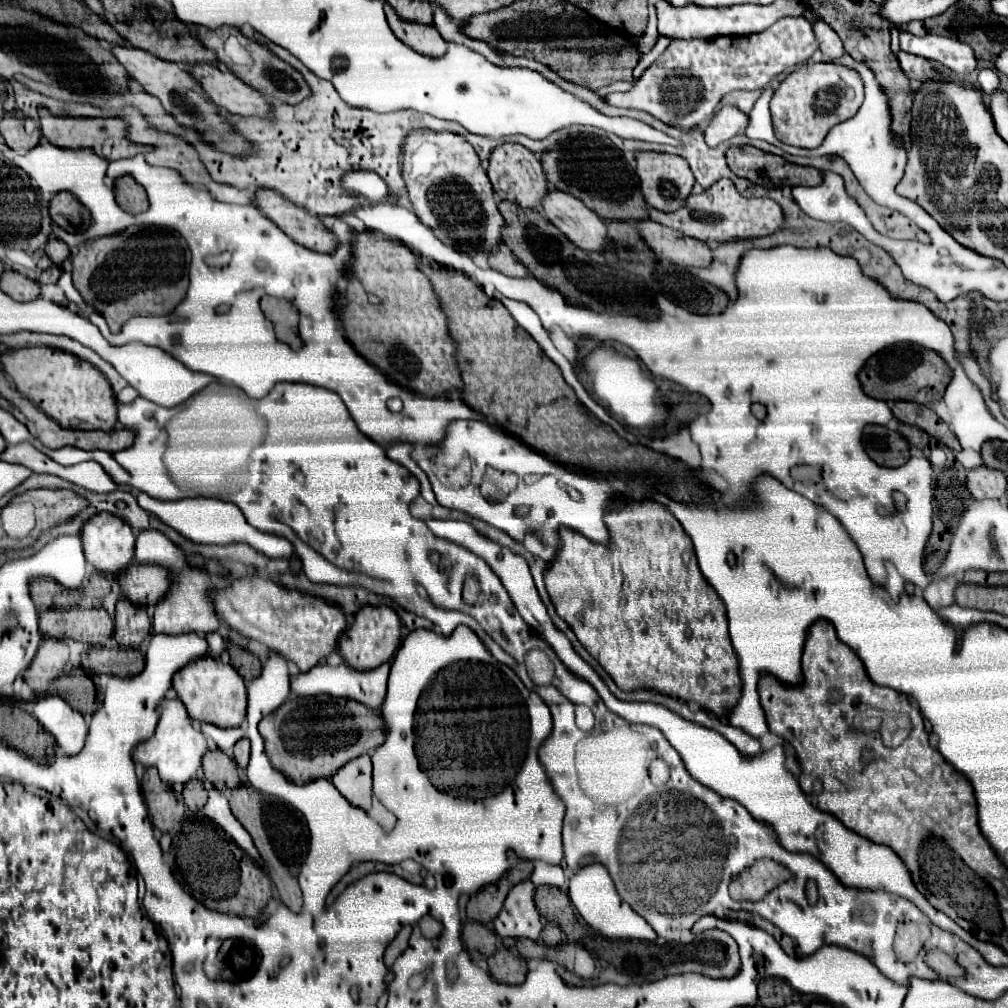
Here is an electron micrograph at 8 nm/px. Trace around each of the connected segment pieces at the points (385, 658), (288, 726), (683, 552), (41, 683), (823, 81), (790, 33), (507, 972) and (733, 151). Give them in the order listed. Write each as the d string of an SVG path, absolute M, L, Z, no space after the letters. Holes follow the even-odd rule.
M364 606L360 614L356 614L354 622L348 626L348 630L340 636L338 652L346 660L348 666L356 670L374 670L384 662L390 662L396 650L402 644L402 622L398 614L388 606Z
M332 696L290 698L276 712L260 722L260 734L266 742L266 754L276 770L290 782L306 784L318 778L330 778L346 762L360 754L370 754L386 740L386 722L380 710L372 710L356 700Z
M628 502L628 506L612 506L604 520L610 530L610 546L590 542L582 534L576 534L574 530L568 530L568 528L560 530L562 546L556 554L556 560L548 566L548 574L544 574L546 590L552 598L552 604L556 606L556 612L570 624L570 628L574 630L580 644L600 662L600 666L610 674L610 678L616 682L616 686L622 688L624 692L656 690L660 694L666 694L666 696L672 696L672 698L678 698L684 702L698 702L704 710L708 710L716 716L730 716L730 710L734 710L734 706L738 704L740 694L742 694L738 656L736 656L736 652L730 644L730 636L728 636L726 606L718 598L718 594L712 590L712 586L704 580L704 576L698 568L692 540L688 538L688 534L684 534L684 528L680 526L680 522L676 522L676 518L662 504L656 504L656 502Z
M46 638L42 640L30 668L24 672L24 680L36 694L42 694L46 686L64 672L66 662L68 662L66 642L56 638Z
M814 64L804 70L800 66L780 82L770 102L774 134L780 142L798 148L818 148L832 126L852 118L864 100L860 76L854 70L836 64ZM816 108L816 112L814 112Z
M786 16L774 22L770 28L748 36L716 36L710 40L672 40L658 60L634 82L630 92L606 94L604 102L618 108L638 108L664 124L680 126L684 130L692 126L708 124L718 102L734 90L764 90L768 82L780 72L804 64L818 40L812 24L798 16Z
M498 950L488 958L490 976L502 984L522 984L528 972L526 960L510 950Z
M732 146L726 150L728 168L758 186L782 188L782 186L818 186L822 172L810 166L796 166L784 162L784 158L766 154L754 146Z

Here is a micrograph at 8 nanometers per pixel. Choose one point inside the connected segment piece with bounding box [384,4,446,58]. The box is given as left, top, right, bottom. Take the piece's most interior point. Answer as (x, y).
(423, 39)

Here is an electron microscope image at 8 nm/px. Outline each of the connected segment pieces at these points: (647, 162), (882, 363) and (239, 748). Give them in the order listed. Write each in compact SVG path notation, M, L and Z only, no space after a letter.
M640 152L640 154L636 154L636 164L638 164L636 174L640 176L640 190L642 190L648 206L652 206L660 212L676 212L684 206L684 202L690 196L692 186L696 182L690 172L690 166L684 158L670 156L670 154L656 154L656 152Z
M896 346L890 350L882 350L868 360L864 370L860 372L862 388L868 396L878 400L908 400L916 404L932 404L944 396L944 390L952 378L952 370L946 362L942 362L940 354L920 346Z
M246 738L236 742L236 746L234 746L234 760L236 760L236 764L242 770L248 766L248 760L250 760L250 742Z

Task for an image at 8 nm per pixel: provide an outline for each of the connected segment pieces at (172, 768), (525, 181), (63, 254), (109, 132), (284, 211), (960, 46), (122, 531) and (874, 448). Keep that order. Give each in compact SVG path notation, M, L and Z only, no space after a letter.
M176 698L176 700L162 702L160 722L156 726L156 732L152 734L152 738L138 744L132 756L134 756L134 762L140 762L144 766L156 766L164 782L184 784L196 776L198 768L202 766L202 756L206 754L206 750L208 750L208 744L204 734L192 726L184 704Z
M502 144L492 150L490 164L488 164L488 178L500 200L514 202L520 208L536 210L542 206L544 196L548 194L548 180L544 176L540 158L520 144Z
M50 238L48 244L46 244L46 254L50 256L50 260L52 260L56 266L60 266L60 264L68 258L70 250L68 250L68 246L66 246L62 240Z
M40 108L40 124L42 134L52 142L54 146L76 150L76 148L92 148L98 156L106 160L118 160L118 158L132 158L136 154L148 152L148 146L134 144L124 138L126 124L118 118L54 118L46 108Z
M258 190L256 202L260 212L268 216L284 234L294 238L294 242L322 254L336 252L338 238L324 226L322 218L294 206L284 196L270 190Z
M900 34L900 50L940 62L944 68L952 70L954 74L966 74L976 68L976 58L972 54L972 48L952 38L940 38L939 35L932 34L918 38L912 34Z
M96 514L80 534L84 556L94 570L116 576L134 560L134 532L114 514Z
M868 426L864 430L864 448L872 460L888 468L902 466L910 460L910 444L902 434L884 426Z

